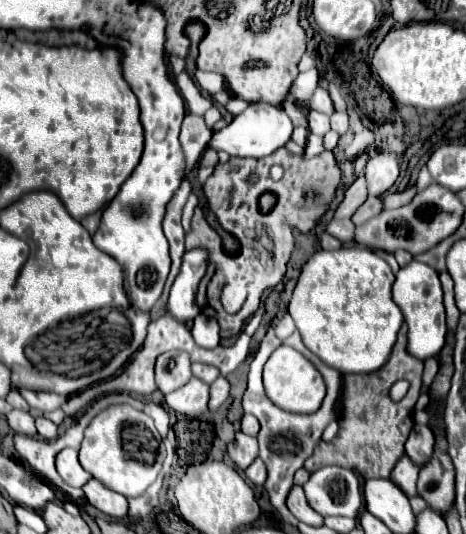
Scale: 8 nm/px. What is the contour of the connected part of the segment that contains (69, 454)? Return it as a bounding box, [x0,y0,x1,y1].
[55,448,91,488]

